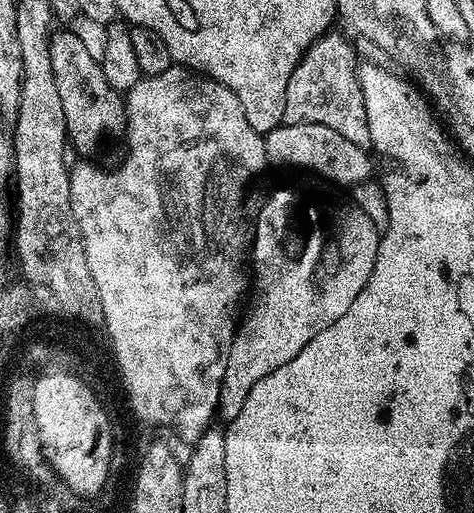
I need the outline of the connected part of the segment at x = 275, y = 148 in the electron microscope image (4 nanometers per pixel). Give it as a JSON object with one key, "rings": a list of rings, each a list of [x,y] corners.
{"rings":[[[279,124],[264,136],[266,161],[271,167],[291,166],[294,170],[311,170],[338,186],[353,188],[367,181],[370,174],[370,158],[367,147],[352,144],[352,140],[340,136],[324,124]]]}

